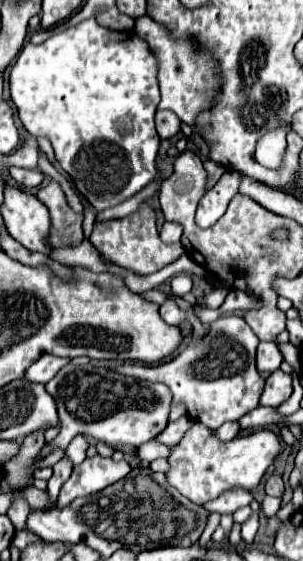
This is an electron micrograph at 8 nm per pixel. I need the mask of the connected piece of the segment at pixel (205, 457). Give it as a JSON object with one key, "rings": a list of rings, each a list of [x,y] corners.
{"rings":[[[195,422],[195,426],[183,436],[183,440],[171,448],[171,468],[167,472],[167,480],[187,500],[195,504],[205,504],[235,486],[253,490],[263,478],[265,470],[275,462],[279,452],[279,436],[271,430],[257,430],[247,436],[237,436],[229,442],[221,442],[215,436],[215,430],[209,430],[201,422]]]}

